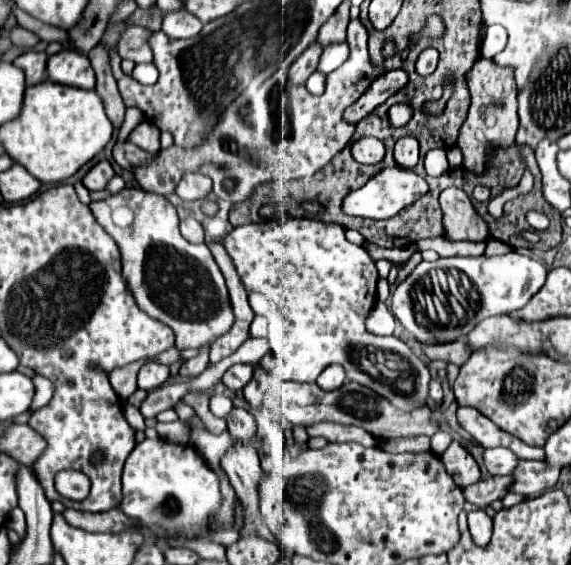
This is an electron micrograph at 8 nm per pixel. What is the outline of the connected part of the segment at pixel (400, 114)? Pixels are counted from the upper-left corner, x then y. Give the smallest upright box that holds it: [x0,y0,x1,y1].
[390,105,412,127]

